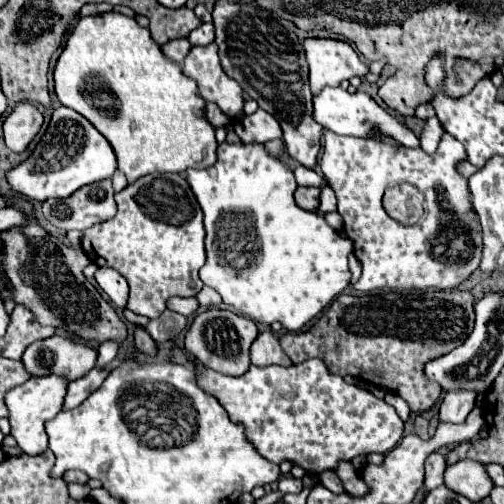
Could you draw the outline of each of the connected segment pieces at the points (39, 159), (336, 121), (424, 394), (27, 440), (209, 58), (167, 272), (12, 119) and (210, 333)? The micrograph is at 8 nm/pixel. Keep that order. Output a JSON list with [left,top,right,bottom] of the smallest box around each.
[[8,106,116,202],[312,88,420,148],[280,290,474,414],[6,376,66,456],[182,46,244,118],[84,174,206,318],[4,102,42,152],[186,308,256,376]]

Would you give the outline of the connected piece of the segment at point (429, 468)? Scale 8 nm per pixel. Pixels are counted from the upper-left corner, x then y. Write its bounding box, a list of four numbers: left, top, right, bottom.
[424,454,446,490]

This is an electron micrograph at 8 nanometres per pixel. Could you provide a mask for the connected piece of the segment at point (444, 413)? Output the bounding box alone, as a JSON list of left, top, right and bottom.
[438,390,476,422]

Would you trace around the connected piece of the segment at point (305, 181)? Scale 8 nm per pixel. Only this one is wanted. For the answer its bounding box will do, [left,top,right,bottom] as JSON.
[294,166,324,188]

